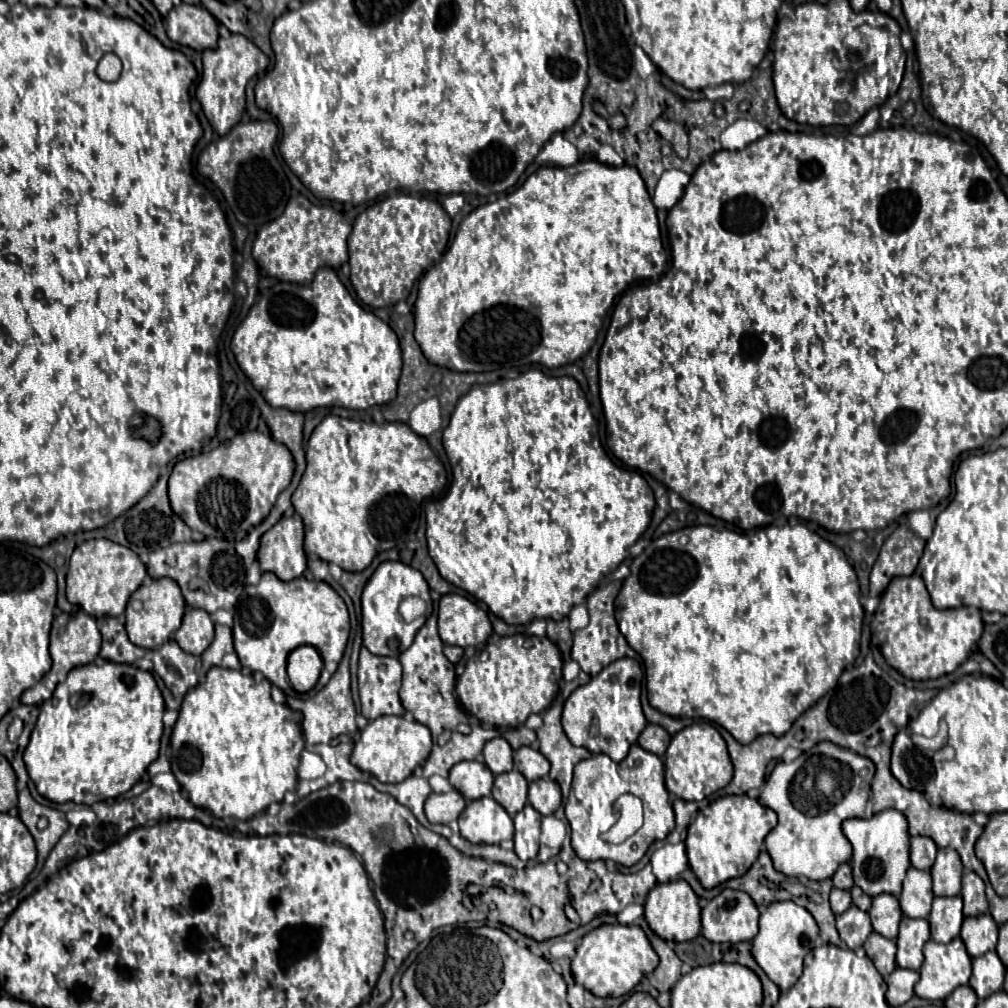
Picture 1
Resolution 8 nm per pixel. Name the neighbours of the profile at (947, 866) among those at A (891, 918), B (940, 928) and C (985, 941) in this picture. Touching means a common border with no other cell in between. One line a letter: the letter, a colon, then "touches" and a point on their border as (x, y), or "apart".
A: apart
B: touches (948, 895)
C: apart

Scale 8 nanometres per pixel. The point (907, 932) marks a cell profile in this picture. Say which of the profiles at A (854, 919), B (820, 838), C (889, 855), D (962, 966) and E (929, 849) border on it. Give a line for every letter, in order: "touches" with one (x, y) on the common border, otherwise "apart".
A: apart
B: apart
C: apart
D: touches (923, 954)
E: apart

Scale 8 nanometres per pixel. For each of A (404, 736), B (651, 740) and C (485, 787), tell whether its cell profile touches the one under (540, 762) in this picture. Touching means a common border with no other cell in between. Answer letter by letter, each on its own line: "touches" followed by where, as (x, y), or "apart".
A: apart
B: apart
C: apart

